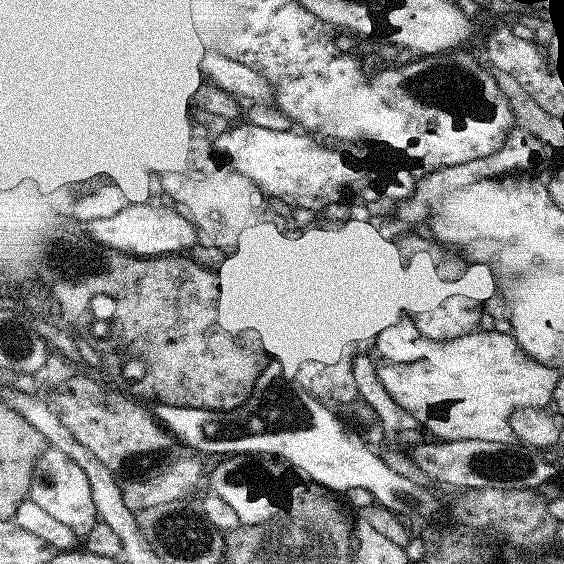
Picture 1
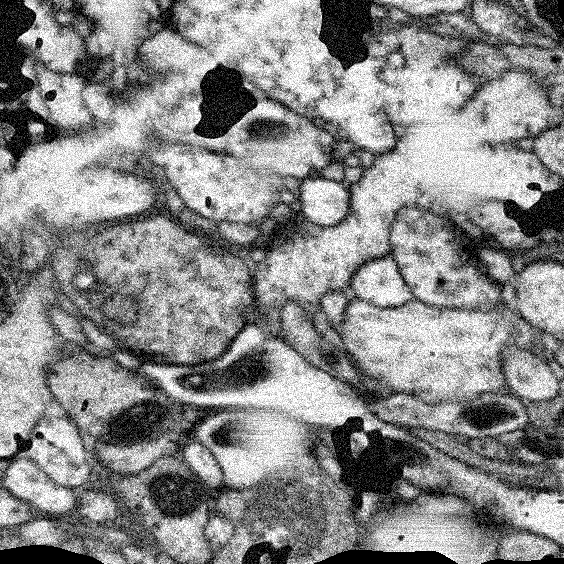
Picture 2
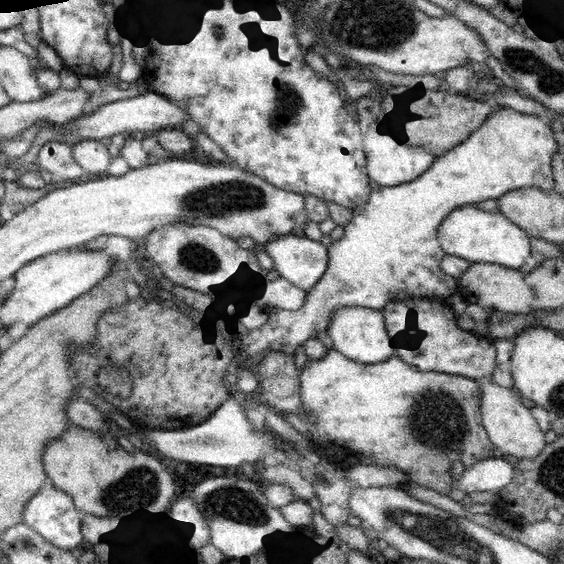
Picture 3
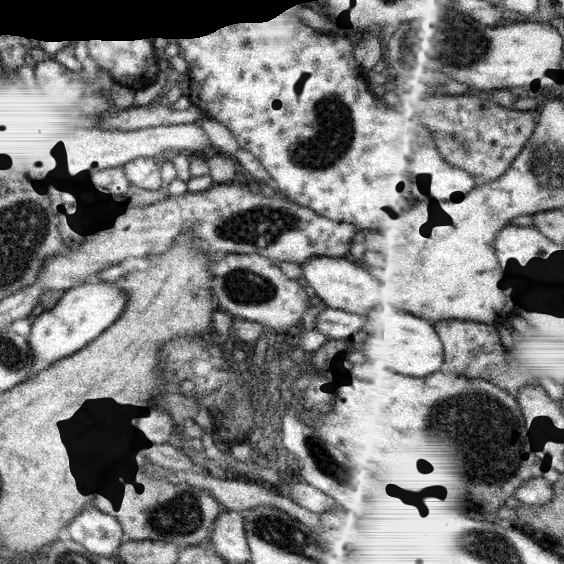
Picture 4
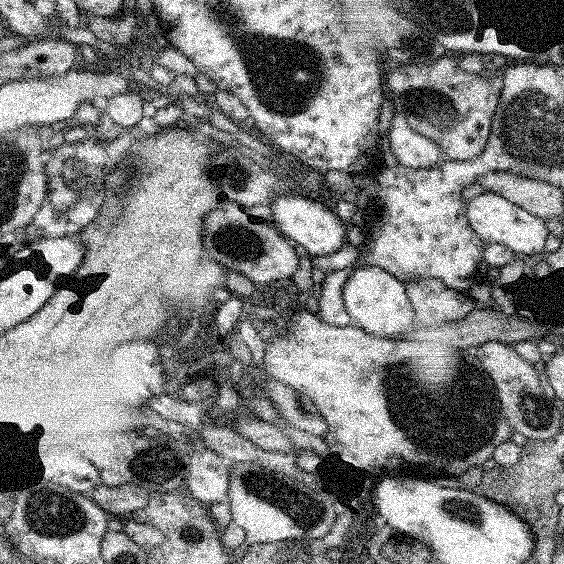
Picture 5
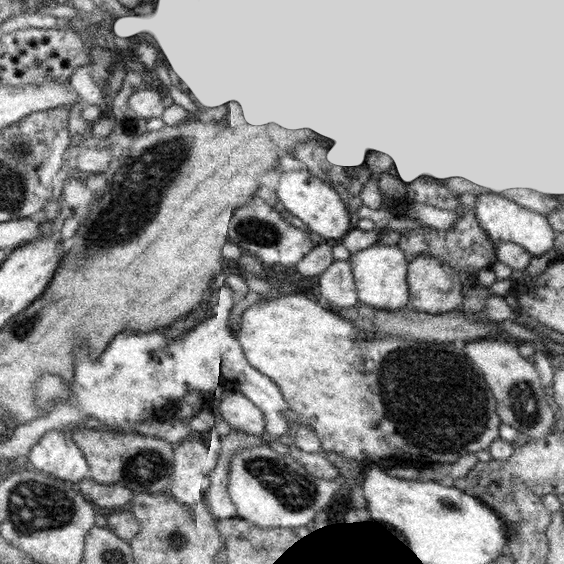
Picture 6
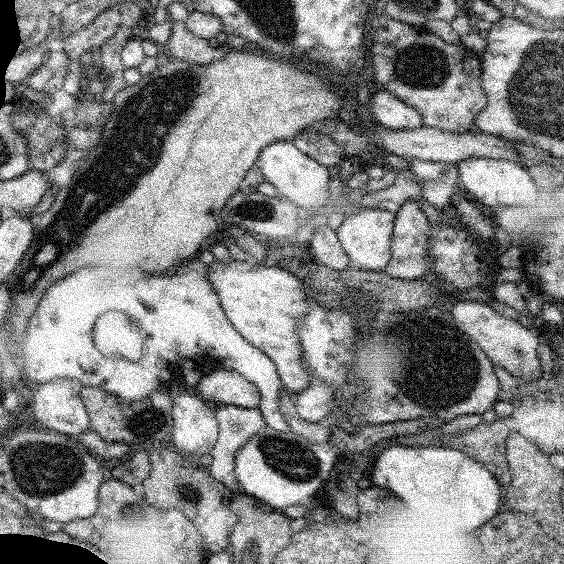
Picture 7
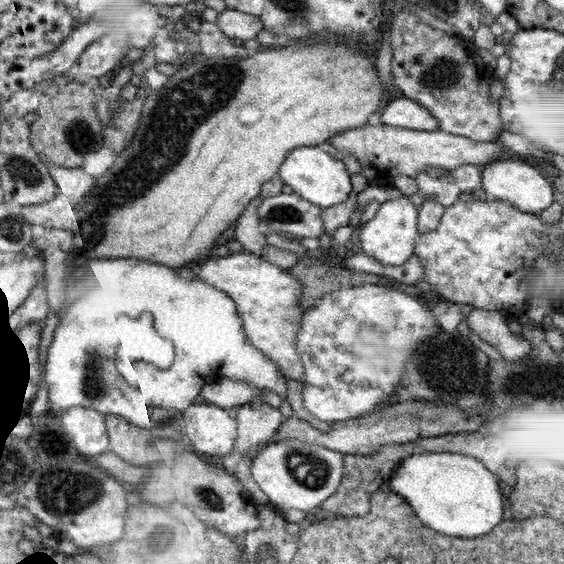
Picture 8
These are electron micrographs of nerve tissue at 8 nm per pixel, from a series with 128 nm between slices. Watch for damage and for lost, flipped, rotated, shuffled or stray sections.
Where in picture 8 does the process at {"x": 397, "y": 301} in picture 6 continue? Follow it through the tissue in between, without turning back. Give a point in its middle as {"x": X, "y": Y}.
{"x": 391, "y": 237}

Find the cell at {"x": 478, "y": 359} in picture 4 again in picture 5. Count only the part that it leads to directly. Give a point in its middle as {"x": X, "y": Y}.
{"x": 434, "y": 302}

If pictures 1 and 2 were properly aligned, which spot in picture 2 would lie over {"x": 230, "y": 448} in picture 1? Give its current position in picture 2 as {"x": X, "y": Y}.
{"x": 215, "y": 405}

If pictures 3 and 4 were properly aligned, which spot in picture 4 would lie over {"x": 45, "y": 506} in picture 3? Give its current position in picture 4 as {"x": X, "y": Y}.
{"x": 86, "y": 525}

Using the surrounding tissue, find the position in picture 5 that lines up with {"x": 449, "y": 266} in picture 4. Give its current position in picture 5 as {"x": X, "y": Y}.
{"x": 426, "y": 233}

